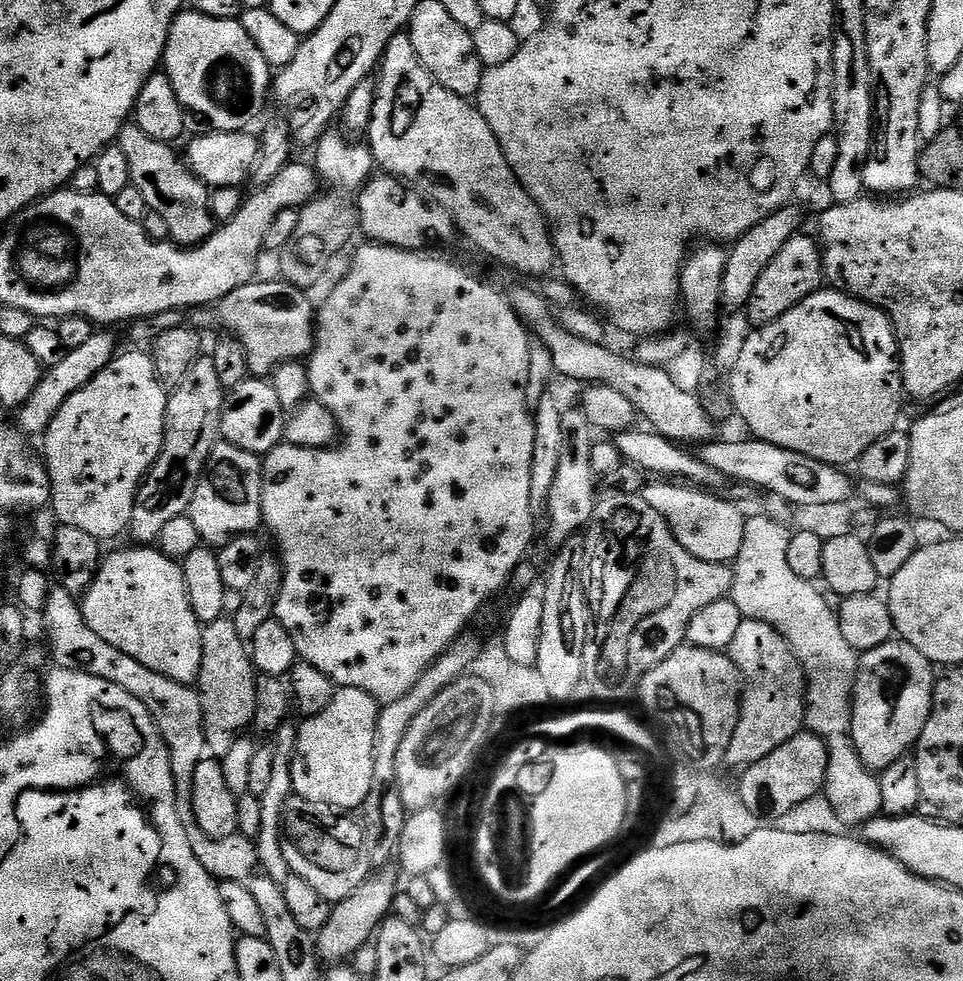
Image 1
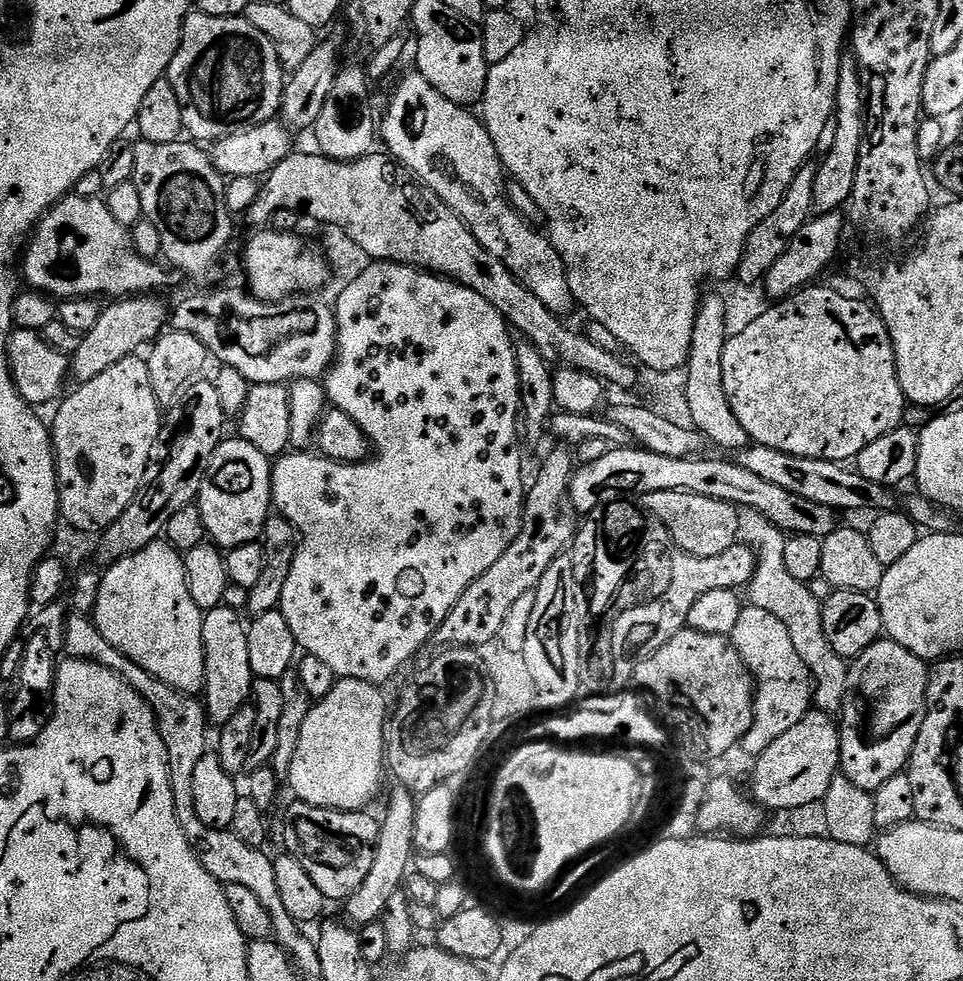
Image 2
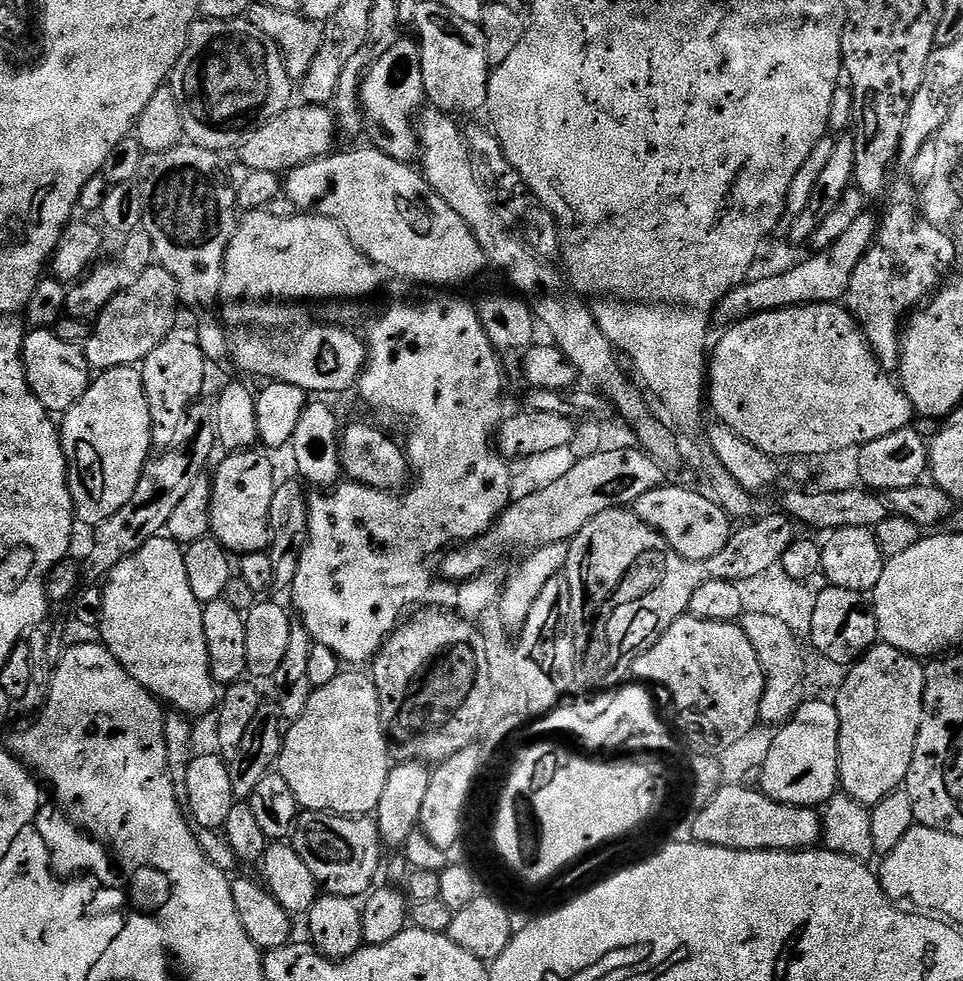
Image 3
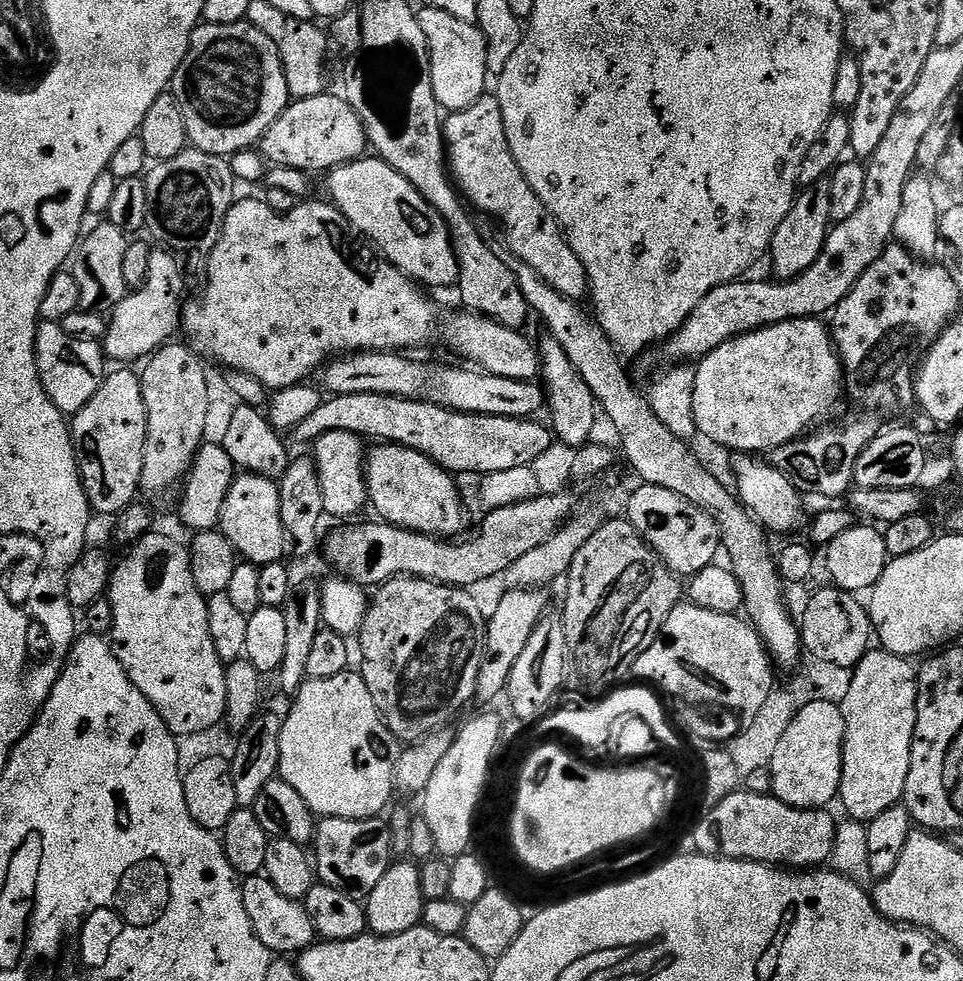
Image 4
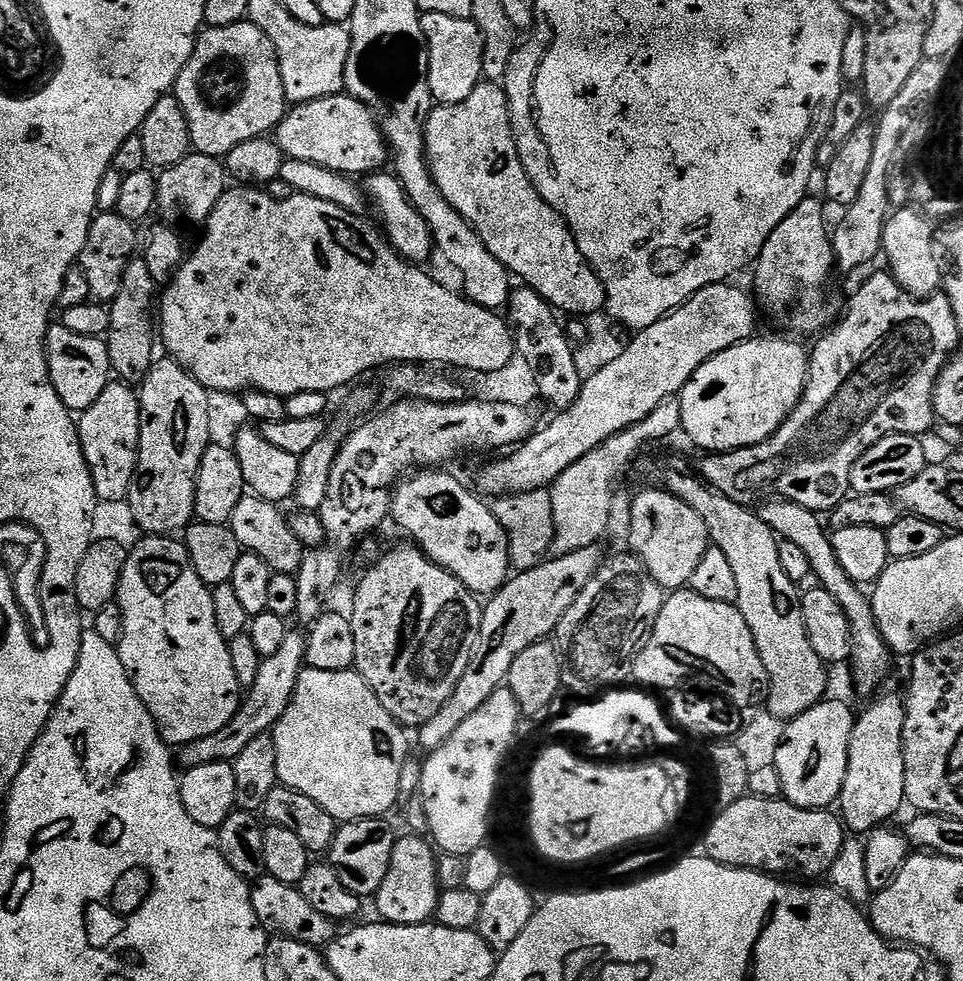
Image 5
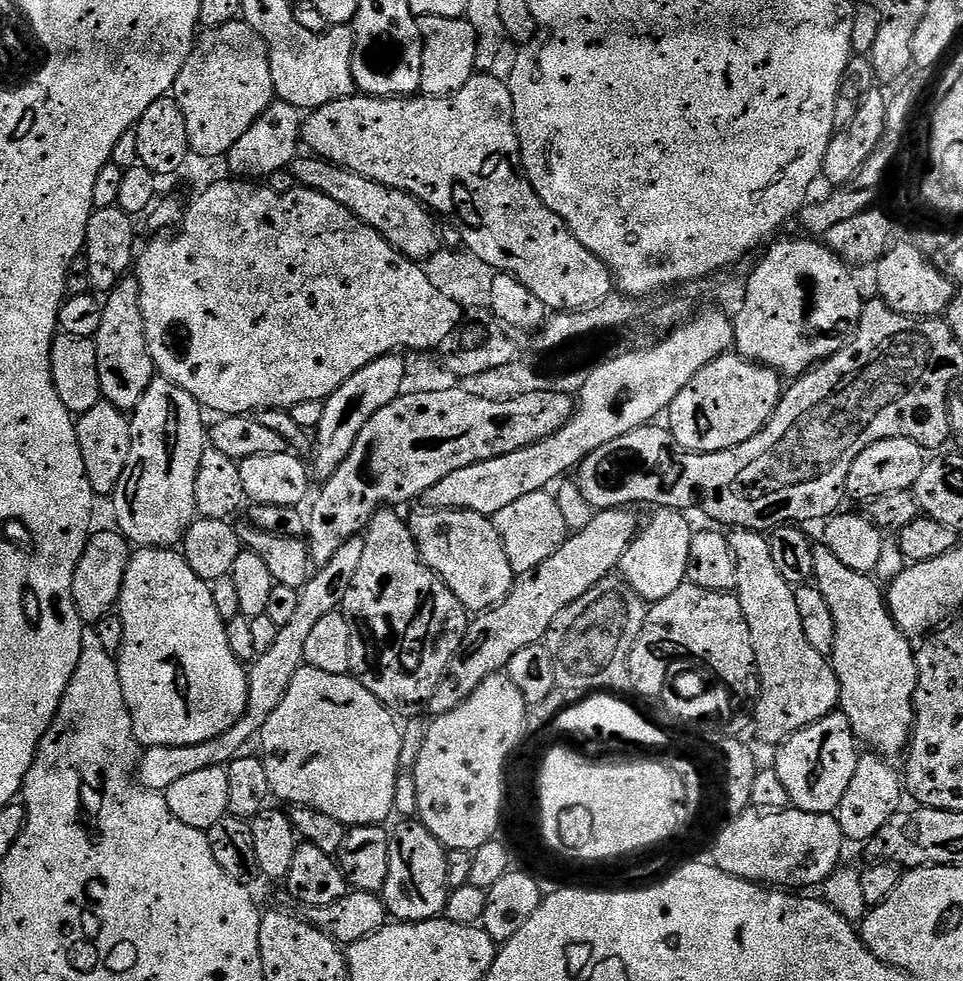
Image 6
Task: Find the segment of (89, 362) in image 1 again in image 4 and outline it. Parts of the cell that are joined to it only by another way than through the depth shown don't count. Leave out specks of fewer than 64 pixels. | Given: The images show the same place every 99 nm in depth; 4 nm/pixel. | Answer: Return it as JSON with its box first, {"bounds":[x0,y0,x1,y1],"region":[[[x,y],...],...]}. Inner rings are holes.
{"bounds":[102,250,186,366],"region":[[[154,250],[150,254],[150,270],[143,284],[139,288],[131,289],[121,304],[111,309],[108,333],[104,335],[102,341],[105,357],[109,361],[117,360],[120,363],[117,365],[120,366],[131,365],[128,364],[131,360],[143,361],[175,337],[172,335],[178,332],[182,324],[182,305],[185,303],[186,295],[184,296],[184,280],[180,277],[180,264],[174,257],[176,256],[171,251]]]}

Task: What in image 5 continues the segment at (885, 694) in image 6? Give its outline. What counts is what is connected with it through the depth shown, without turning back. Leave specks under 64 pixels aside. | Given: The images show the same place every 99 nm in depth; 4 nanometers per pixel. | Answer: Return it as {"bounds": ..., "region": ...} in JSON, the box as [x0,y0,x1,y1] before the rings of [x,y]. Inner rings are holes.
{"bounds":[758,498,894,698],"region":[[[779,498],[769,499],[764,506],[765,508],[759,509],[758,512],[762,522],[766,522],[766,526],[771,528],[777,537],[796,543],[805,552],[806,558],[810,558],[812,576],[820,579],[817,580],[819,587],[826,589],[834,598],[834,602],[838,602],[838,606],[842,606],[842,610],[850,622],[850,634],[852,635],[852,655],[850,657],[852,680],[864,698],[871,697],[881,687],[879,684],[887,678],[888,671],[892,668],[892,659],[894,659],[892,649],[880,636],[876,619],[872,613],[871,599],[865,593],[863,596],[860,593],[863,592],[861,585],[855,584],[846,574],[846,570],[842,570],[842,566],[834,554],[834,546],[829,533],[827,531],[824,533],[824,528],[820,525],[821,517],[817,513],[806,510],[806,506],[798,506],[794,502]]]}

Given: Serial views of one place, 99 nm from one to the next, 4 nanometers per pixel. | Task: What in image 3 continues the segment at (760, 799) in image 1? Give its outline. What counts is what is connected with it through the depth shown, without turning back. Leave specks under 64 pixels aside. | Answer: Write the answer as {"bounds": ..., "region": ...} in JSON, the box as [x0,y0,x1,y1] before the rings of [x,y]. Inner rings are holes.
{"bounds":[758,698,840,807],"region":[[[808,698],[772,737],[766,762],[758,772],[759,791],[794,807],[823,806],[840,788],[840,723],[835,703]]]}

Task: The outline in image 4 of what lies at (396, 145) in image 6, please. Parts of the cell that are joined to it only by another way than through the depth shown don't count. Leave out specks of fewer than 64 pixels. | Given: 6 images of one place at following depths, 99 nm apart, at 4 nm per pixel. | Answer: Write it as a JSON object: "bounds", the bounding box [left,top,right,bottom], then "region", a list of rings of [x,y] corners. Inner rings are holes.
{"bounds":[258,94,590,302],"region":[[[325,94],[292,100],[288,109],[260,139],[258,152],[269,165],[290,166],[309,174],[324,174],[352,160],[361,159],[368,147],[368,136],[359,114],[350,107],[343,95]],[[486,94],[474,102],[474,106],[451,113],[443,121],[443,126],[446,163],[463,199],[477,213],[485,212],[493,216],[504,227],[508,248],[515,259],[526,262],[530,270],[550,282],[563,296],[577,302],[583,301],[590,292],[586,266],[582,266],[578,254],[574,254],[568,244],[564,229],[553,216],[548,215],[548,209],[538,194],[534,194],[530,182],[526,182],[514,154],[510,154],[502,110],[495,95]]]}

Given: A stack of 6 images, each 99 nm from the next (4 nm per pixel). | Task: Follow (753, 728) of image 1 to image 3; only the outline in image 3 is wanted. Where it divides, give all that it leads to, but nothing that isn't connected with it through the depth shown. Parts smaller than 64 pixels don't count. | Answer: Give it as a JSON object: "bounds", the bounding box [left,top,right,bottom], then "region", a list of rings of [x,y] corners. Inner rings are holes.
{"bounds":[740,614,808,726],"region":[[[744,614],[740,625],[753,643],[764,672],[763,706],[760,708],[760,717],[772,726],[787,723],[804,703],[808,694],[805,684],[807,659],[805,652],[803,653],[800,648],[801,643],[786,622],[769,615]]]}

